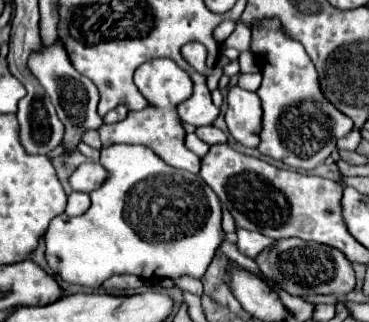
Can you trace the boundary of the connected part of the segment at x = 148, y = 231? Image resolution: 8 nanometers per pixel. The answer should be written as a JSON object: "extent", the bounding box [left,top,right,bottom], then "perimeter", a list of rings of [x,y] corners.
{"extent":[44,145,224,289],"perimeter":[[[144,145],[102,147],[100,165],[108,171],[108,179],[90,193],[90,209],[80,217],[68,217],[66,213],[54,217],[44,233],[48,267],[66,283],[88,289],[98,289],[112,275],[136,275],[148,281],[164,277],[178,279],[182,275],[200,279],[224,237],[220,227],[220,199],[216,193],[198,175],[166,165]]]}

